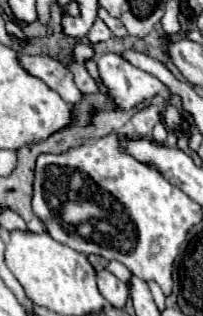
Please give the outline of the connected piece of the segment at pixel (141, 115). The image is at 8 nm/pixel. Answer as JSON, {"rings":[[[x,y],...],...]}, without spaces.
{"rings":[[[149,105],[149,107],[145,107],[145,109],[141,109],[141,111],[137,111],[137,113],[133,115],[131,125],[133,125],[133,129],[135,129],[137,133],[141,133],[141,135],[151,135],[151,131],[153,131],[153,127],[155,127],[155,123],[157,123],[159,119],[161,119],[159,107]]]}

